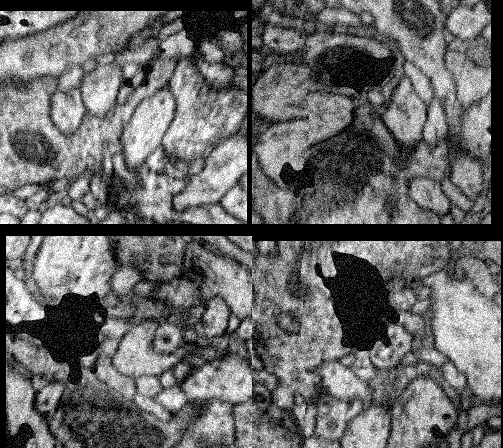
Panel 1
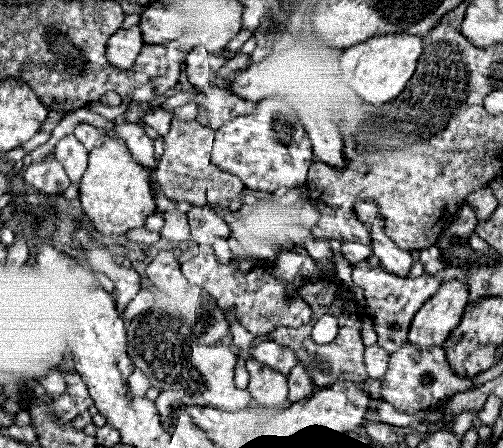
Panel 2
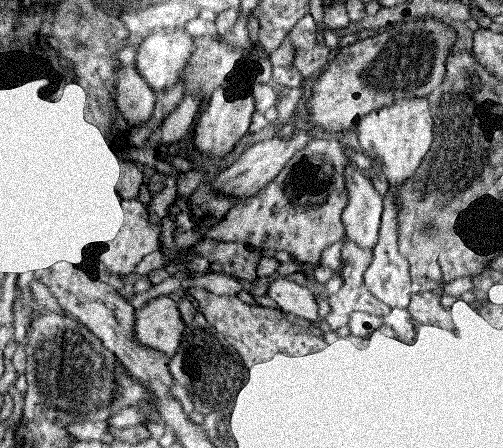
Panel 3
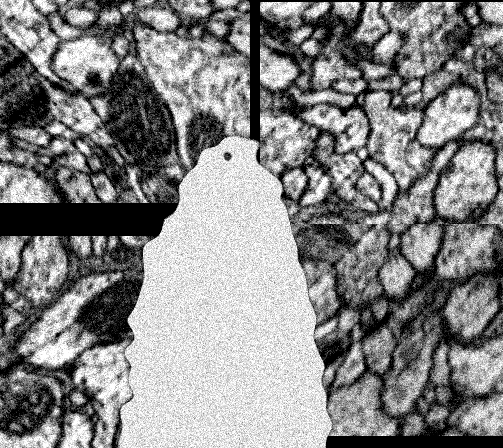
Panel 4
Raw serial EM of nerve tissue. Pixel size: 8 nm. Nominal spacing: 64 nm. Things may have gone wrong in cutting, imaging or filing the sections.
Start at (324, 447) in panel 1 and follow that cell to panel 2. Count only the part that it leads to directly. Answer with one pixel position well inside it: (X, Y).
(377, 359)

